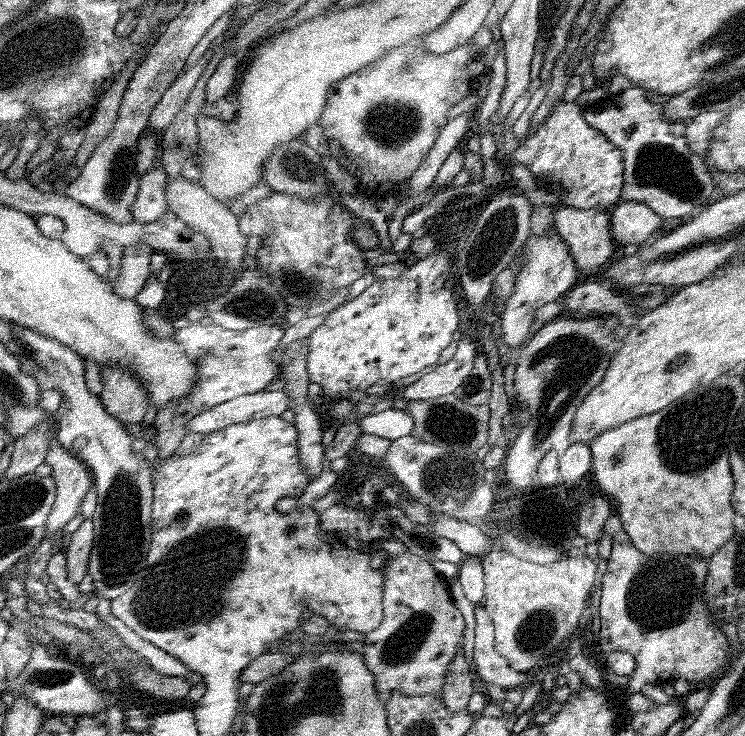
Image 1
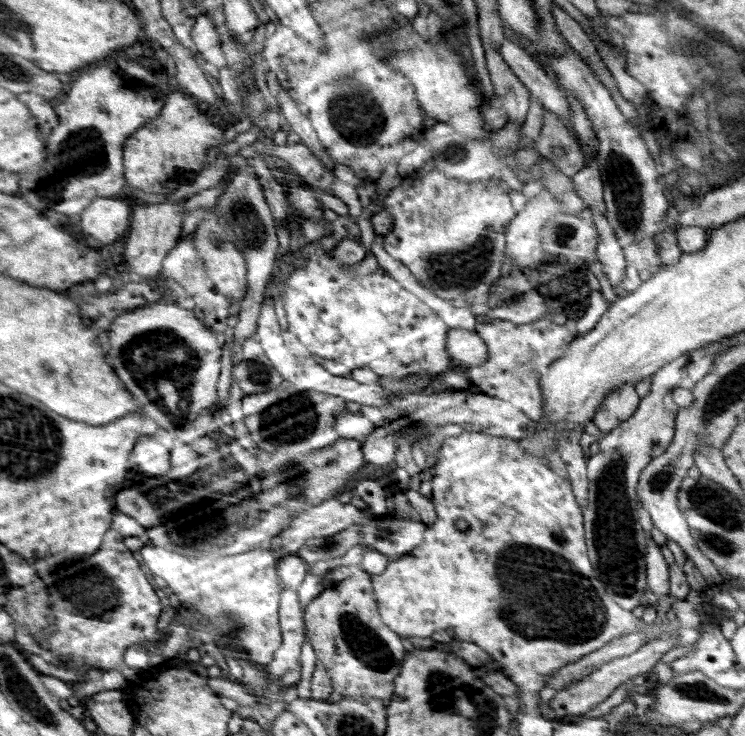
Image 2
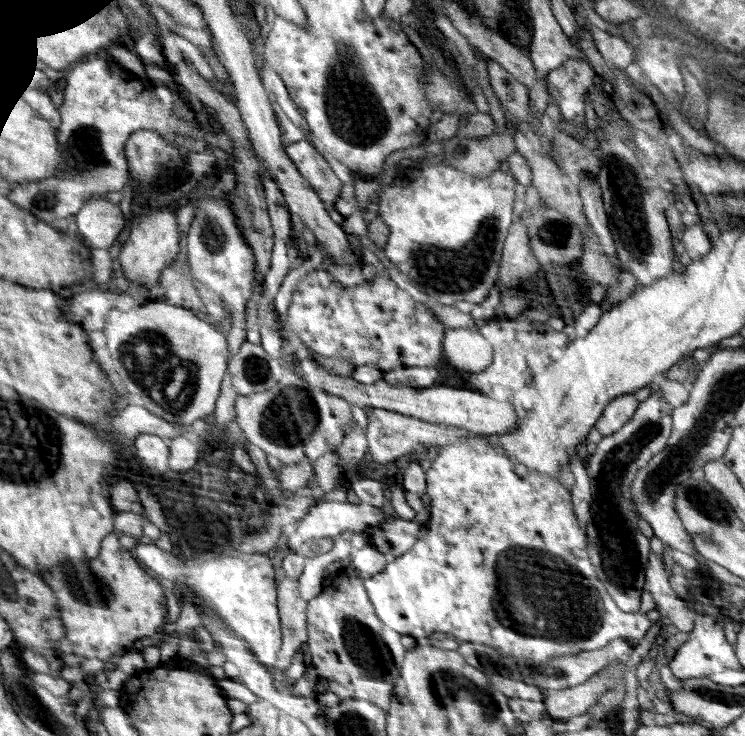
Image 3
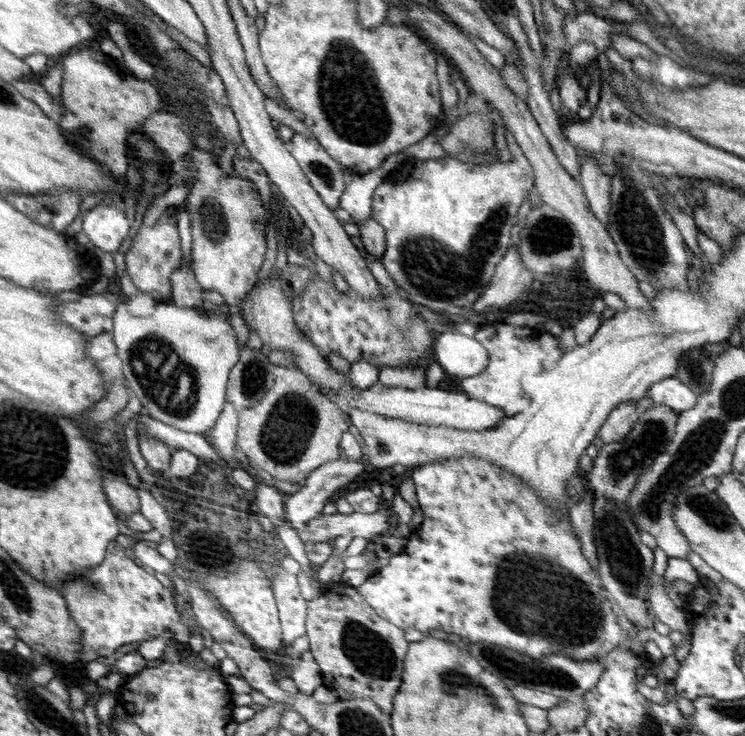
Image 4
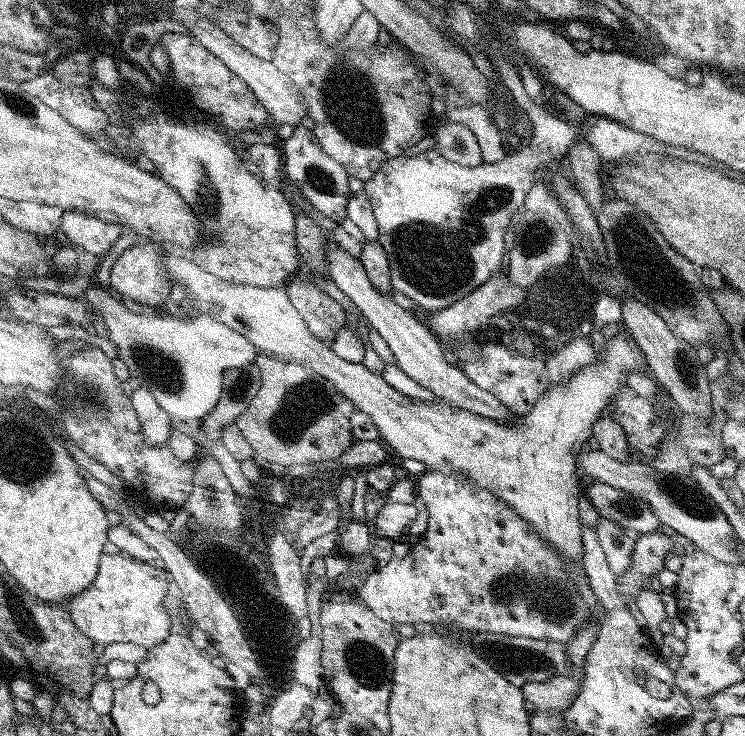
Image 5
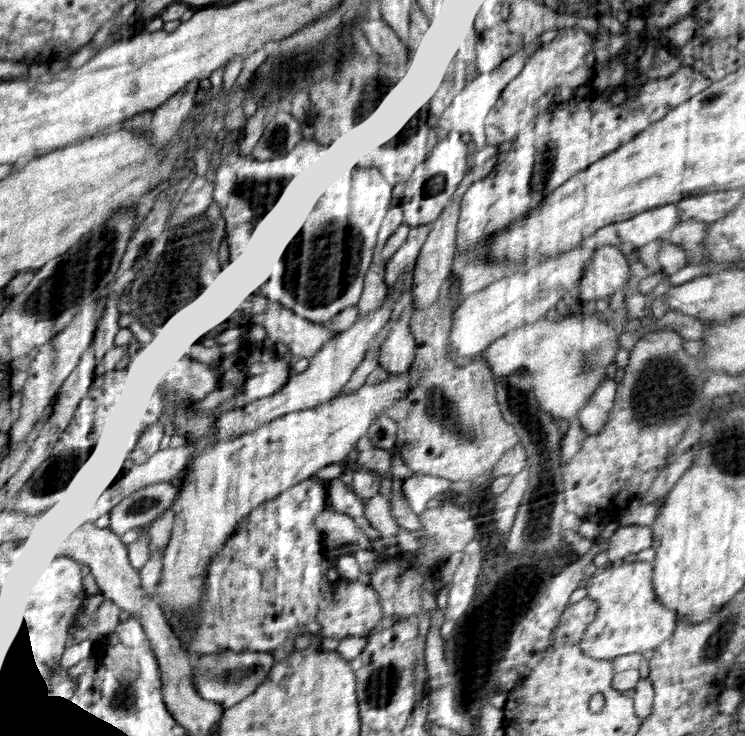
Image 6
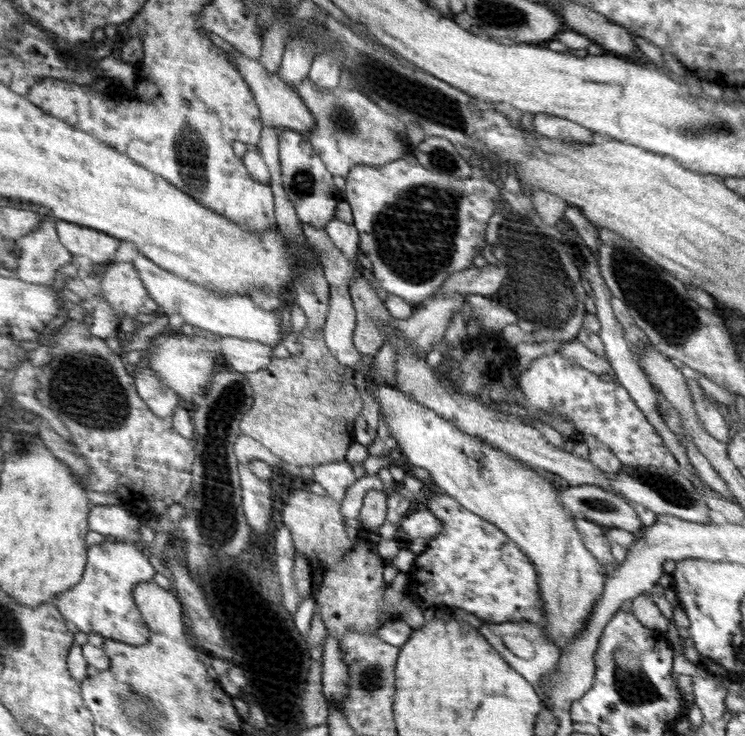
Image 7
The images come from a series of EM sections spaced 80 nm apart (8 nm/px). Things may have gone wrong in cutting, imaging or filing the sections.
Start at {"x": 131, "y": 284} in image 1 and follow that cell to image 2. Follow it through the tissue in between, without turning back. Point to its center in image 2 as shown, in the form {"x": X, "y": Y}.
{"x": 610, "y": 253}

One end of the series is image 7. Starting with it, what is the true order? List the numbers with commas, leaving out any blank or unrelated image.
7, 6, 5, 4, 3, 2, 1

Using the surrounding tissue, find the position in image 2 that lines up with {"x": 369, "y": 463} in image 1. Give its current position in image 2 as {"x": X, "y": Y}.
{"x": 376, "y": 473}

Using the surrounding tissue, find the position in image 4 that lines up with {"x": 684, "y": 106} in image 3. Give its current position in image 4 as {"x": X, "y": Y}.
{"x": 689, "y": 105}

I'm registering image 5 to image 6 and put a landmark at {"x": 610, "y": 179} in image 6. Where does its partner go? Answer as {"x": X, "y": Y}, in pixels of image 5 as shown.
{"x": 127, "y": 185}

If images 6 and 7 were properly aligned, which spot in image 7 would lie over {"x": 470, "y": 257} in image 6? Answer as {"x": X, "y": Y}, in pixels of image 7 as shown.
{"x": 266, "y": 265}

